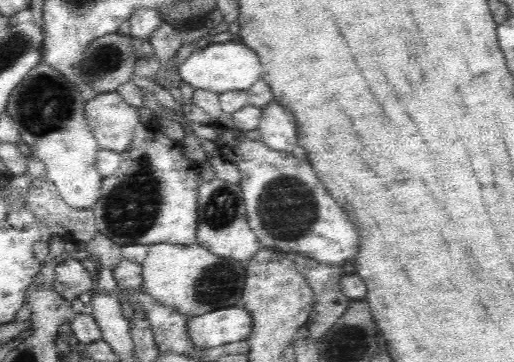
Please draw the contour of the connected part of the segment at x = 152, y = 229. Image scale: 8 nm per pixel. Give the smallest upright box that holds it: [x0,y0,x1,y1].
[93,118,202,246]

